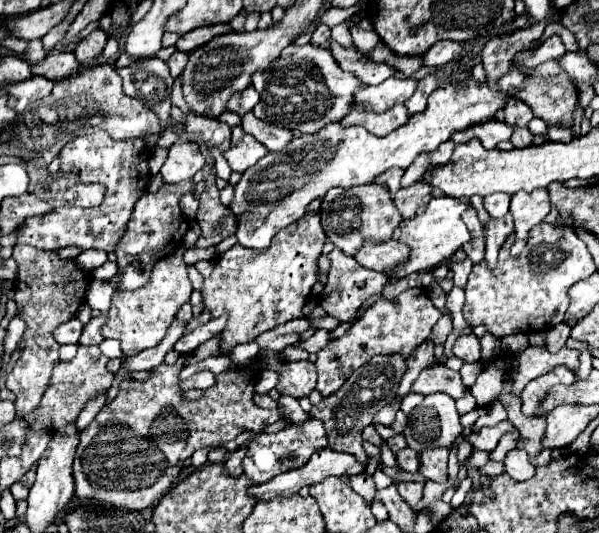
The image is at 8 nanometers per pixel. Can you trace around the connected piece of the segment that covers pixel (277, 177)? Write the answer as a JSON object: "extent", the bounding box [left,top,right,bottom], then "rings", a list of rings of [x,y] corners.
{"extent":[231,70,525,250],"rings":[[[513,70],[497,82],[497,90],[491,90],[489,84],[479,86],[475,80],[469,80],[469,84],[463,88],[437,88],[429,96],[425,112],[411,116],[409,124],[383,138],[369,134],[363,126],[345,128],[339,122],[331,122],[315,134],[295,136],[293,142],[285,146],[285,150],[269,152],[267,156],[263,156],[243,174],[243,178],[235,186],[231,212],[239,220],[235,234],[239,244],[245,248],[263,250],[271,244],[271,238],[279,230],[299,220],[305,214],[307,204],[315,198],[323,198],[329,188],[353,188],[371,184],[375,176],[383,174],[387,168],[407,168],[419,154],[433,152],[441,142],[449,140],[453,132],[495,118],[497,110],[505,108],[507,104],[509,88],[519,88],[523,82],[525,76],[519,70]]]}

